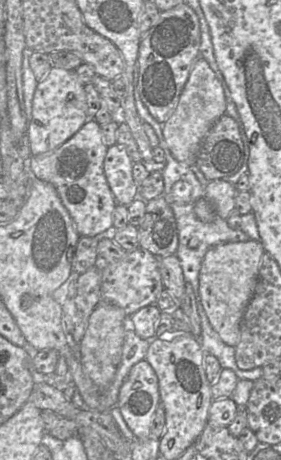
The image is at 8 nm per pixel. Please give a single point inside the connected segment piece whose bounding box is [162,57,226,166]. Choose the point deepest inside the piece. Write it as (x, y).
(202, 102)

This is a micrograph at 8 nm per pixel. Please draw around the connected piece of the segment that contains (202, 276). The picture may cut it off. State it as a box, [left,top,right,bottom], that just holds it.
[198,239,264,347]

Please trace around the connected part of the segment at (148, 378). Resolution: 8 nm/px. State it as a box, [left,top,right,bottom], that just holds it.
[117,360,160,440]

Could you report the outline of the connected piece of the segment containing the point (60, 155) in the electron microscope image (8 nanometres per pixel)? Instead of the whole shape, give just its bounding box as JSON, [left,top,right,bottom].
[28,117,117,237]

